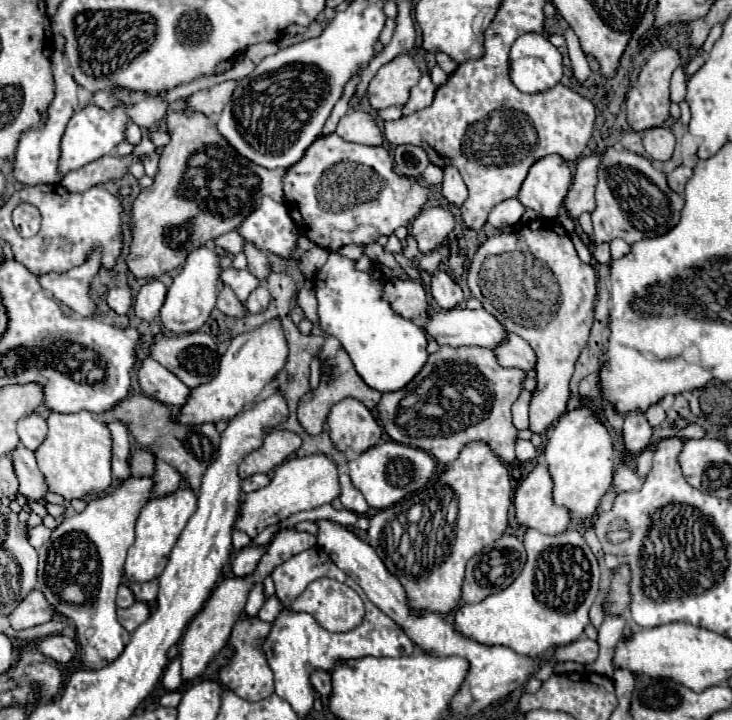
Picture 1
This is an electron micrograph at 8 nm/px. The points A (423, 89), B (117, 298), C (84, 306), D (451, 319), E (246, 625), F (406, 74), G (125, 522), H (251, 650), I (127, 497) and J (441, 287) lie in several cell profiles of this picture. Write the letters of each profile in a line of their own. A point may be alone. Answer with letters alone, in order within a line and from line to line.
A
B
C
D
E H
F
G I
J

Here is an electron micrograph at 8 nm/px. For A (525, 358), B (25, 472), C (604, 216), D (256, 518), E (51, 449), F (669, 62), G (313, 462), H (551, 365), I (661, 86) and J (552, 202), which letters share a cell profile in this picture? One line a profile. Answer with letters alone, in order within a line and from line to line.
A
B
C
D G
E
F I
H
J

